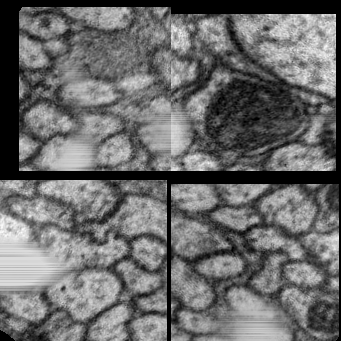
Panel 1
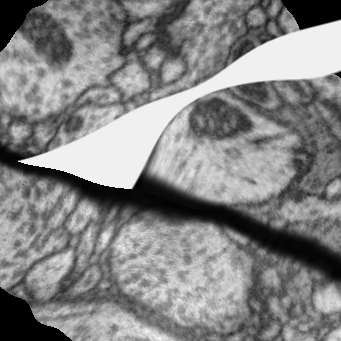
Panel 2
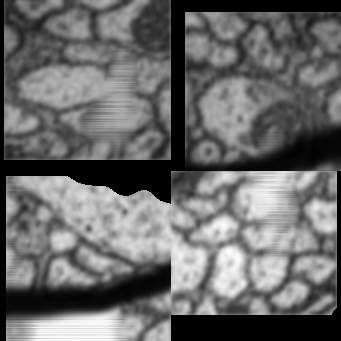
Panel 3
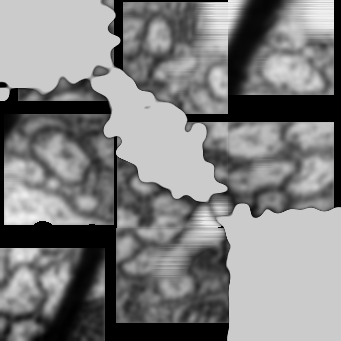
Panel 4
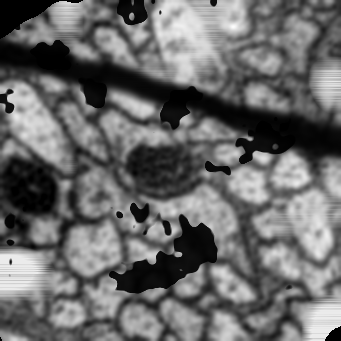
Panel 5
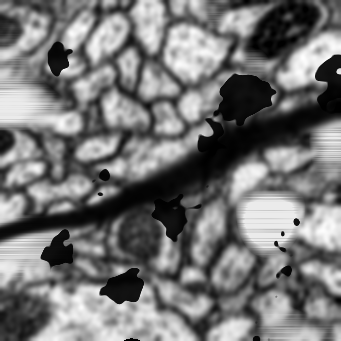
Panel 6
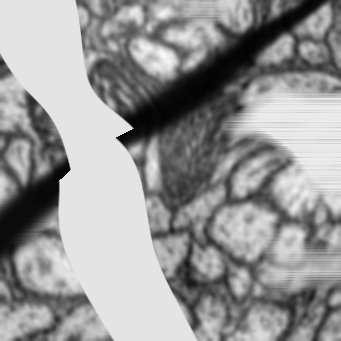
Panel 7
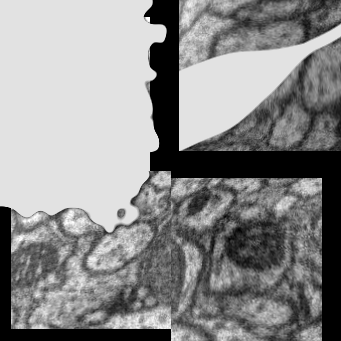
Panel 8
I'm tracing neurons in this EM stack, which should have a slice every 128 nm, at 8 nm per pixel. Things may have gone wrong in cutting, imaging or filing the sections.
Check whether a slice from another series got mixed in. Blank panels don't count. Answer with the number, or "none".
2

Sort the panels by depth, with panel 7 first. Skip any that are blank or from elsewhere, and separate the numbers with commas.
7, 4, 3, 5, 6, 1, 8

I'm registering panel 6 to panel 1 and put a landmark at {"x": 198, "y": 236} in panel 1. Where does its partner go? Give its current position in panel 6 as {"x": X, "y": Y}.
{"x": 147, "y": 160}

